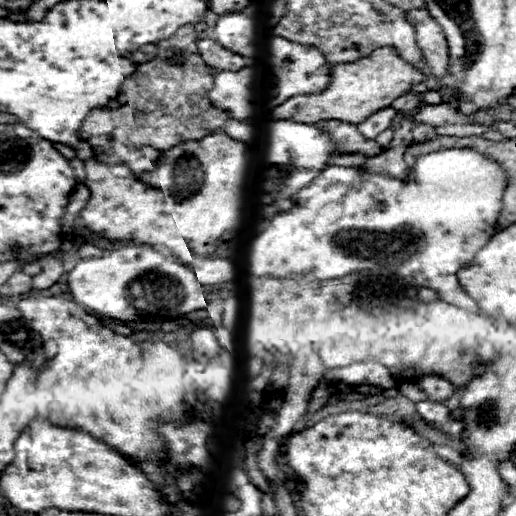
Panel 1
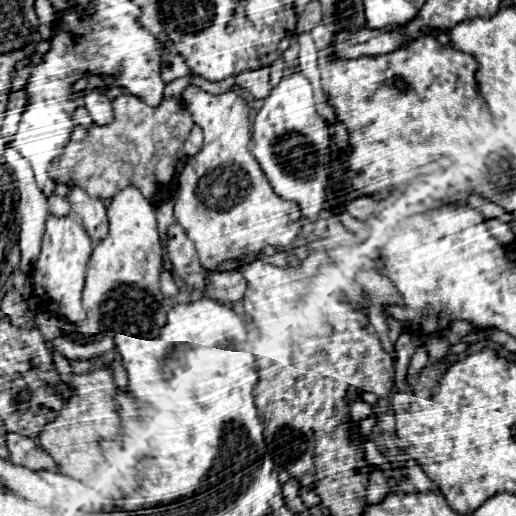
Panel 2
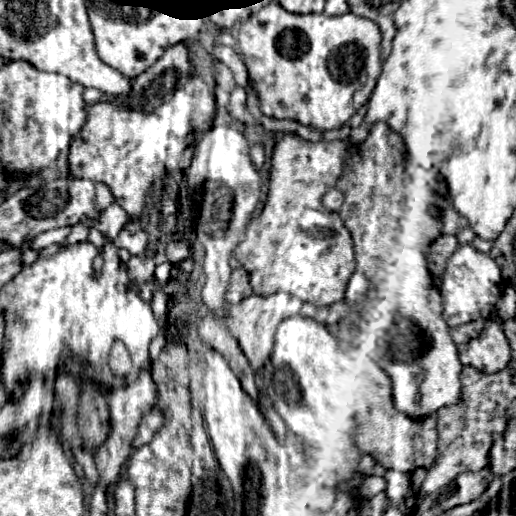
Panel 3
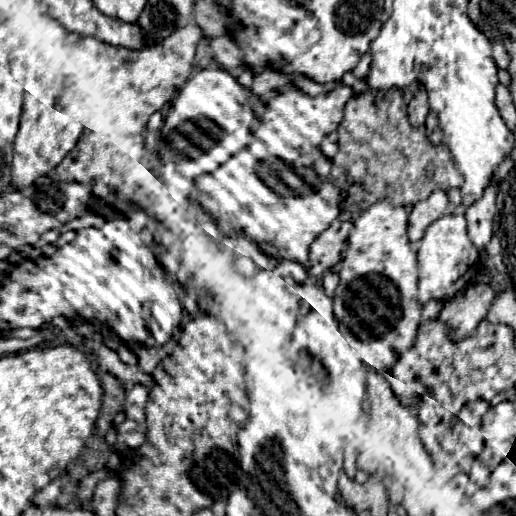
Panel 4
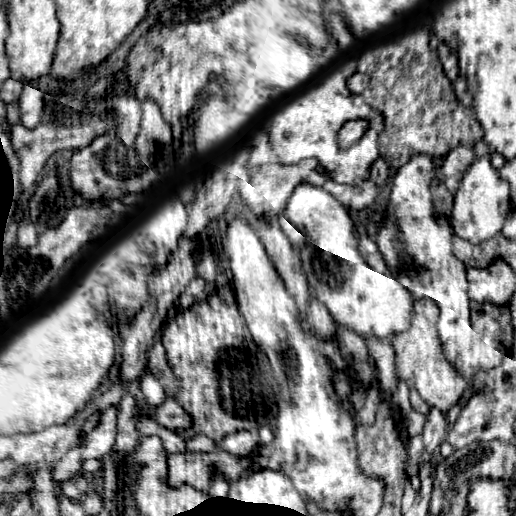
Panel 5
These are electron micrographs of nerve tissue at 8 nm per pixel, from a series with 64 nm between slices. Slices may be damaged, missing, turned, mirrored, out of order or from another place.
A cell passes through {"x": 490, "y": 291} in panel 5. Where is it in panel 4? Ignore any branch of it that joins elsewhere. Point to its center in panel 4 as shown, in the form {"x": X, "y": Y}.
{"x": 468, "y": 308}

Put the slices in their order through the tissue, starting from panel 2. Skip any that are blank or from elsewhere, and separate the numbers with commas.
2, 4, 1, 3, 5

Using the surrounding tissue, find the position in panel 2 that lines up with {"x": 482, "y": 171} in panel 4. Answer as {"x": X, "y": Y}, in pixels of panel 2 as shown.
{"x": 35, "y": 170}

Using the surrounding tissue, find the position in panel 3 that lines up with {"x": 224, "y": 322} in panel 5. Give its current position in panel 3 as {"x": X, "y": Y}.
{"x": 192, "y": 444}

